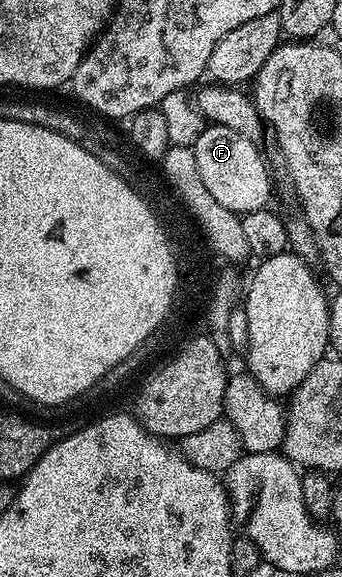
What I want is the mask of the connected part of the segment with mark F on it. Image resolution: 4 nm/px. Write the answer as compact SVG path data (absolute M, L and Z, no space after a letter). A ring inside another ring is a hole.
M222 124L208 125L193 145L196 154L196 166L207 190L217 202L227 210L242 216L255 210L268 207L271 198L271 178L267 166L254 141L223 127Z

